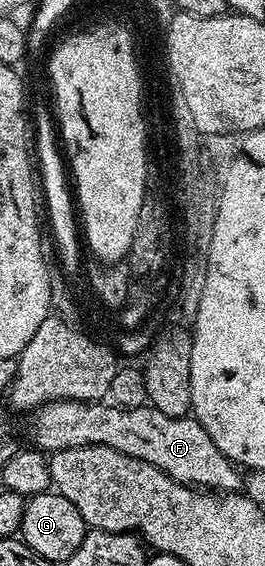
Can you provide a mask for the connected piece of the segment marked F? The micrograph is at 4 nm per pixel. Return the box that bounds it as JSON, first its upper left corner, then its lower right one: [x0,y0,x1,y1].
[30,399,243,493]

